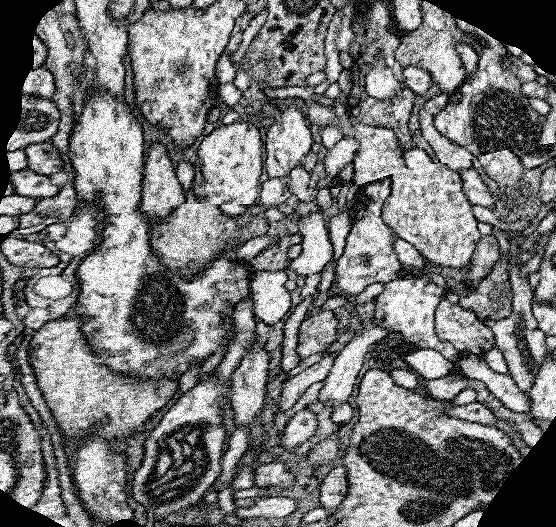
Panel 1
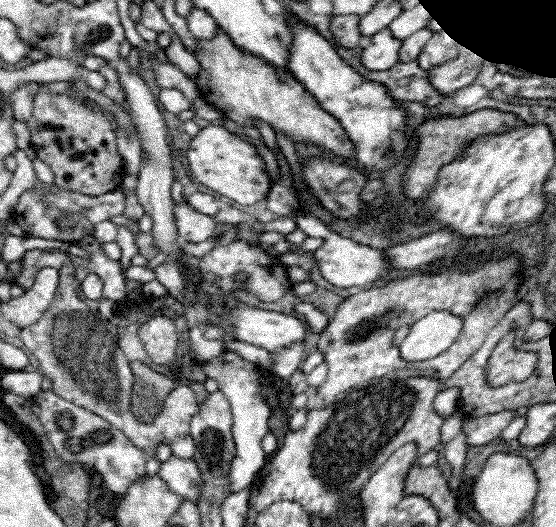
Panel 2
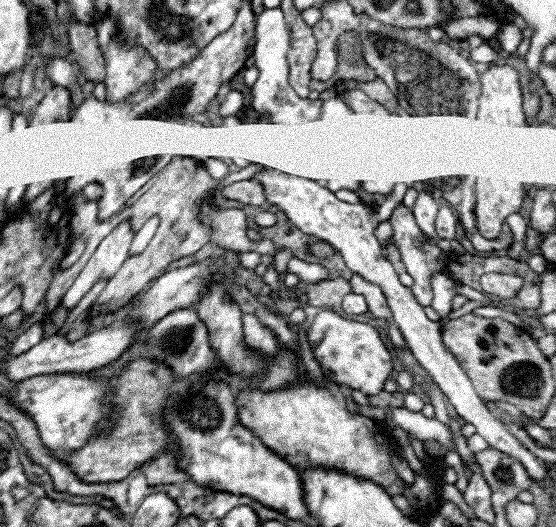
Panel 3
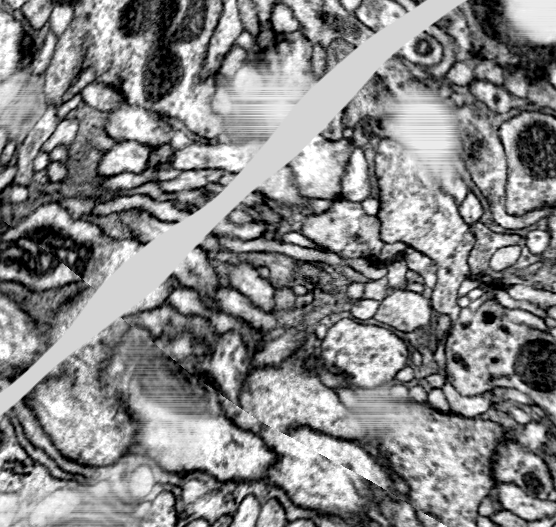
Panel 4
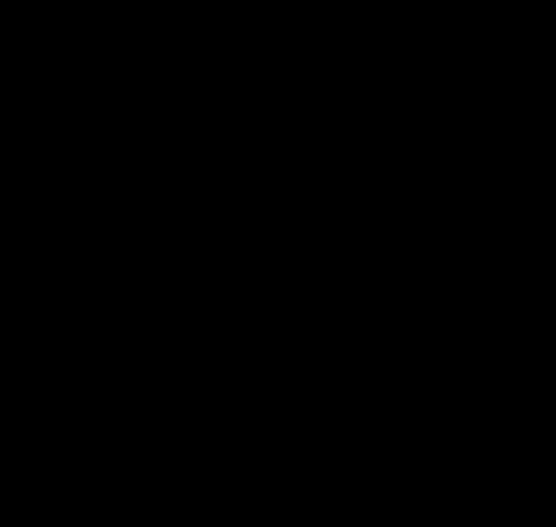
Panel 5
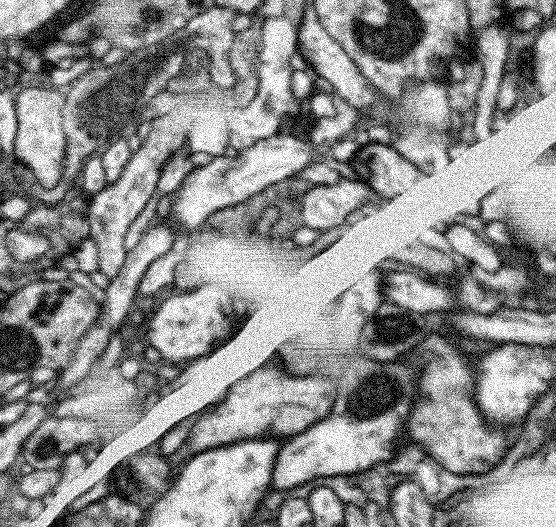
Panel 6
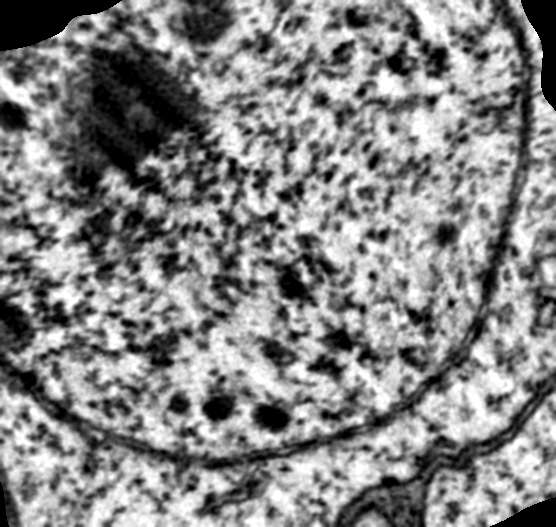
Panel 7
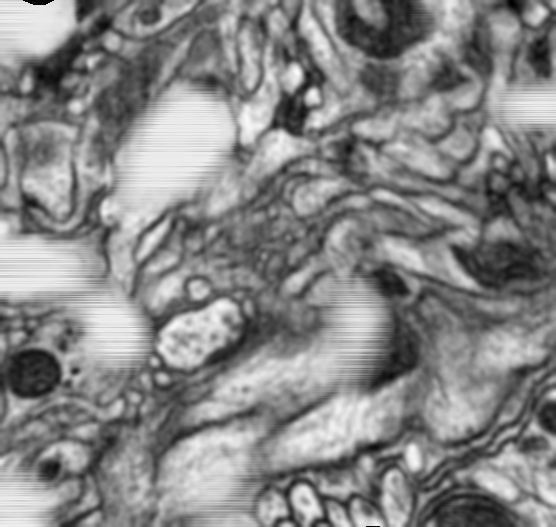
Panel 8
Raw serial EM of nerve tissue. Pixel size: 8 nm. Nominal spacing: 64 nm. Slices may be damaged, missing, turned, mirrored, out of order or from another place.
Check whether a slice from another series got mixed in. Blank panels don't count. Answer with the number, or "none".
7

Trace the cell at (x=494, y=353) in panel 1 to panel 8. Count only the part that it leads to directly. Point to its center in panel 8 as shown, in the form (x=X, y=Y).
(x=262, y=2)

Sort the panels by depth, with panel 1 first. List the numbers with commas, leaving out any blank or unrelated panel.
1, 4, 8, 6, 3, 2

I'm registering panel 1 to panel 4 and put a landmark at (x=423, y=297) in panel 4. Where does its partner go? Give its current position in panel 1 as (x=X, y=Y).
(x=309, y=138)

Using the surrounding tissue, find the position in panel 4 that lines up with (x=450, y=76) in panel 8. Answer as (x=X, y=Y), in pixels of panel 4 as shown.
(x=107, y=73)

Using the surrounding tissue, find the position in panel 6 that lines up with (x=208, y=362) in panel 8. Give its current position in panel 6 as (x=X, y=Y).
(x=209, y=350)

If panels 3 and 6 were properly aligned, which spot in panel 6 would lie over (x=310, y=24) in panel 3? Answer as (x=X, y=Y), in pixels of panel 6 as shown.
(x=233, y=35)

